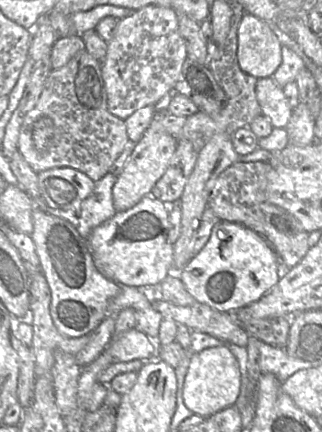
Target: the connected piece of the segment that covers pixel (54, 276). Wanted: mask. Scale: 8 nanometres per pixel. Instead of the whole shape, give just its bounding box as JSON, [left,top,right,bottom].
[31,206,119,338]

